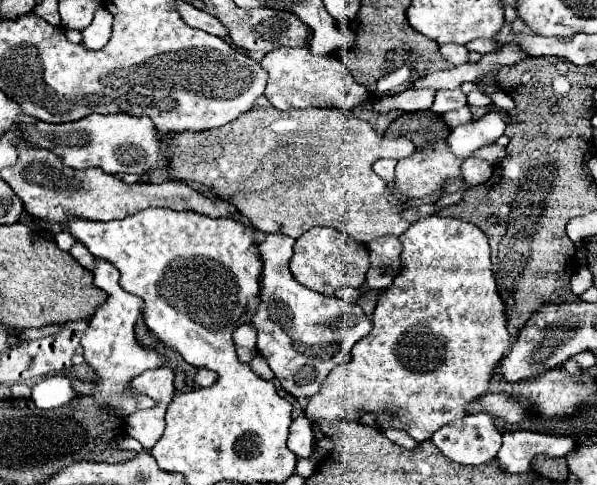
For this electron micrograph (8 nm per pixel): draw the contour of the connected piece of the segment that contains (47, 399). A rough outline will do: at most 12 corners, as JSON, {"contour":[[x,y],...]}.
{"contour":[[63,375],[43,379],[33,387],[39,409],[55,409],[77,393]]}

